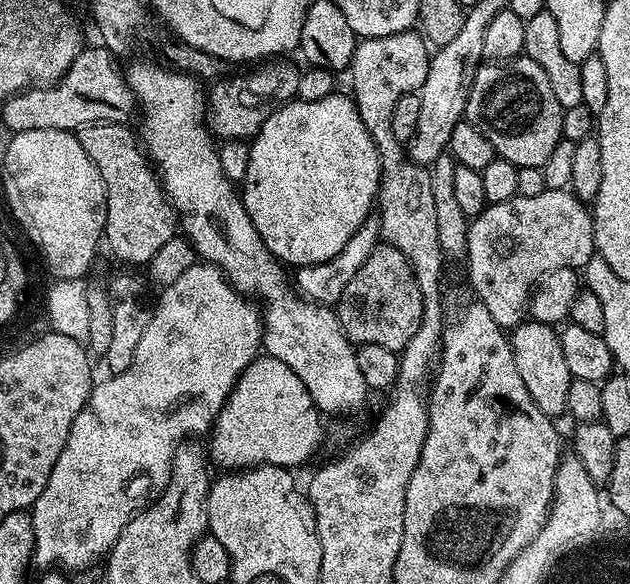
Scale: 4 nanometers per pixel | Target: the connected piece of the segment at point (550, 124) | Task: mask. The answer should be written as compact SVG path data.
M526 55L515 56L512 60L504 60L501 62L483 62L478 65L478 71L474 74L474 80L469 86L468 102L466 103L465 123L476 126L476 130L480 130L480 134L484 134L484 138L488 138L488 142L492 142L495 153L501 159L512 162L519 168L541 168L544 162L548 162L548 154L552 154L552 150L556 150L558 143L562 141L562 114L563 108L560 102L556 102L556 94L552 94L552 86L548 86L548 77L544 75L544 70L540 70L540 66L536 66L536 62L532 62Z

